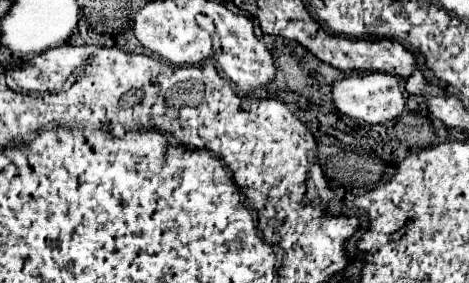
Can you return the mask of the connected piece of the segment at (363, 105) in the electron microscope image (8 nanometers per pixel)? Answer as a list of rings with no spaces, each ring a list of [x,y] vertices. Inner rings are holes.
[[[352,74],[346,80],[334,84],[332,98],[342,114],[364,120],[368,124],[384,124],[396,118],[398,114],[402,114],[406,104],[398,78],[390,74]]]

